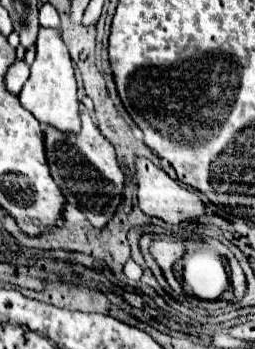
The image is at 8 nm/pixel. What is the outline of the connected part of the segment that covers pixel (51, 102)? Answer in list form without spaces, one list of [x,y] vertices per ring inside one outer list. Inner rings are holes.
[[[41,27],[37,33],[37,57],[31,65],[31,75],[19,93],[21,105],[33,113],[33,117],[43,123],[51,125],[63,133],[79,133],[79,99],[77,99],[77,83],[73,63],[67,51],[67,45],[61,39],[57,29]]]

